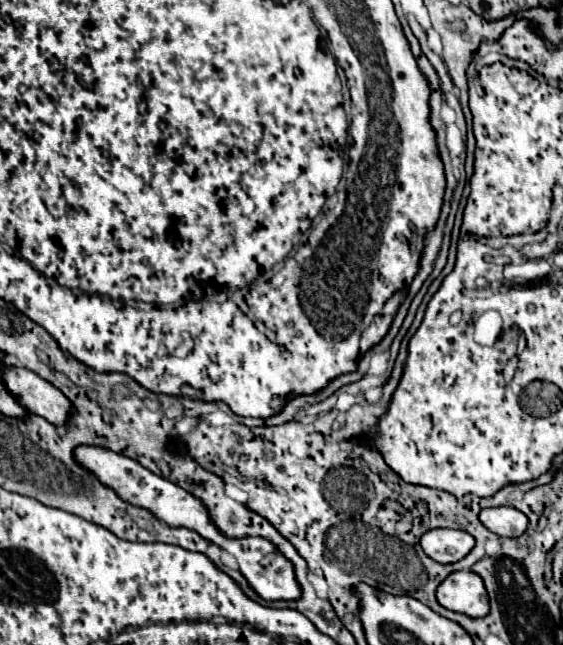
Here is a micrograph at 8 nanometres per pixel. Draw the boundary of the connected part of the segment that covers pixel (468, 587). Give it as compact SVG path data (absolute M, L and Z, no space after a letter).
M451 572L437 588L437 602L453 612L469 618L483 618L489 612L489 598L483 580L471 572Z

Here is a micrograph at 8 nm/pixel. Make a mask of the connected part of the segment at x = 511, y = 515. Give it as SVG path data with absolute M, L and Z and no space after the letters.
M509 506L485 508L485 510L481 510L479 520L491 532L495 532L499 536L511 536L511 538L521 536L529 524L529 520L527 520L527 516L523 516L523 512L519 512L517 508L509 508Z

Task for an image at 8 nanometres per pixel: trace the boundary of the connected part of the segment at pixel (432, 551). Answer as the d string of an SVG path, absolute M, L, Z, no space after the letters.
M433 528L421 536L421 548L439 564L451 564L465 558L473 546L475 538L463 530Z

